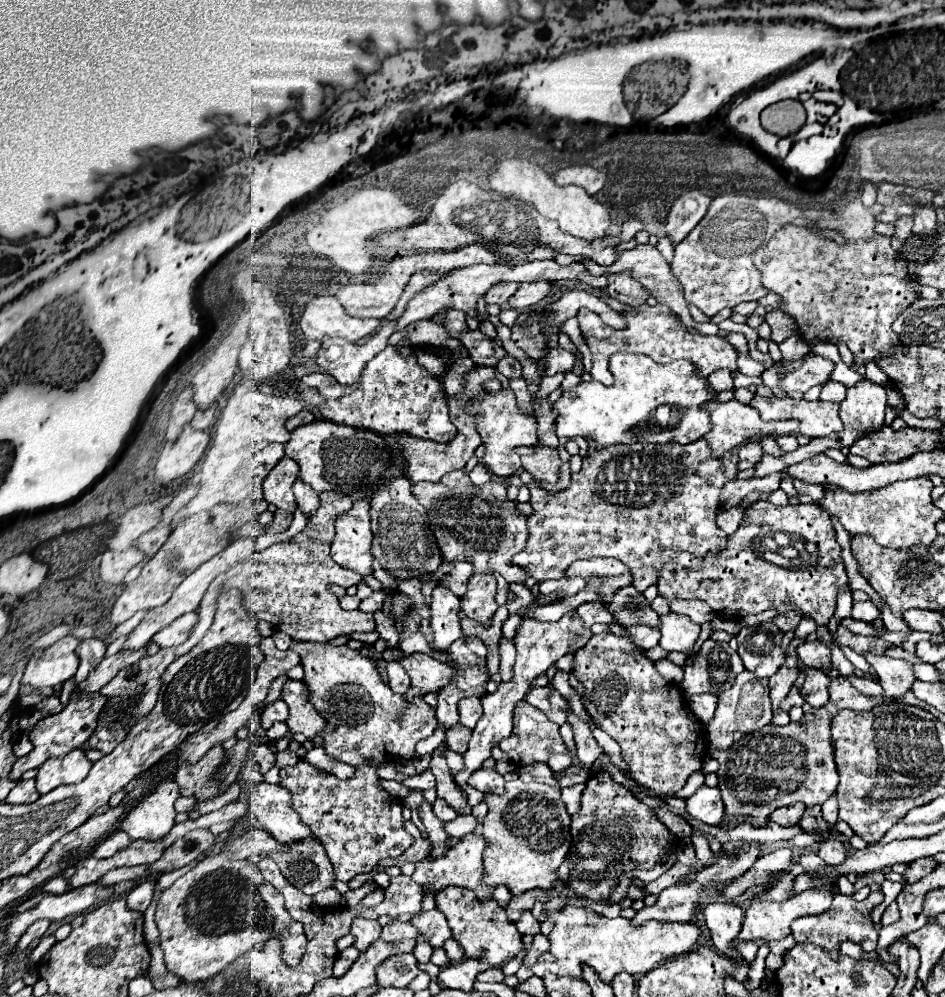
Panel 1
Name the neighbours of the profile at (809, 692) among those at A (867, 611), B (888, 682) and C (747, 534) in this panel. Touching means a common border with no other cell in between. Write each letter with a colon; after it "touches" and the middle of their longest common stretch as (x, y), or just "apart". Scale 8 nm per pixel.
A: apart
B: apart
C: apart

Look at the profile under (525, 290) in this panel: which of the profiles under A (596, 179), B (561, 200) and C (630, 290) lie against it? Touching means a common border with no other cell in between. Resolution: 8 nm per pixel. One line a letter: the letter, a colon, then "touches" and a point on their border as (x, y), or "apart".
A: apart
B: apart
C: apart

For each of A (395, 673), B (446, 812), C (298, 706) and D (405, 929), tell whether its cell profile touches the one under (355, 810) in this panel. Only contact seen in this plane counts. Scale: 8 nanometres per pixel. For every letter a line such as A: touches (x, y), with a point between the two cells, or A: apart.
A: touches (393, 690)
B: apart
C: touches (316, 708)
D: apart

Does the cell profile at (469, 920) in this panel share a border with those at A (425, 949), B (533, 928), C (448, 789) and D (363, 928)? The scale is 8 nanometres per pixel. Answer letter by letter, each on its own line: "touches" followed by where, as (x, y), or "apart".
A: apart
B: touches (517, 930)
C: apart
D: apart

